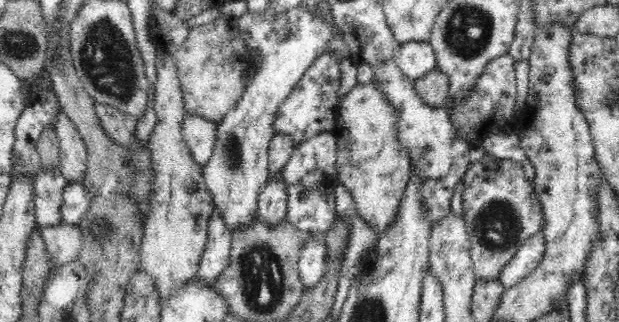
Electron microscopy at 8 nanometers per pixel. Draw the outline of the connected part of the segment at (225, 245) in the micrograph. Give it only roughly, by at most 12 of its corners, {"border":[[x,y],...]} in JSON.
{"border":[[214,204],[197,276],[215,288],[231,257],[231,232]]}

